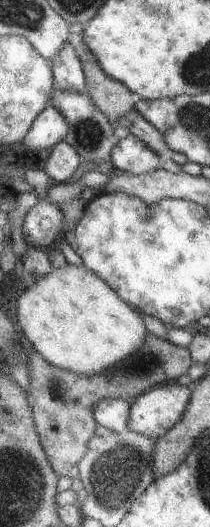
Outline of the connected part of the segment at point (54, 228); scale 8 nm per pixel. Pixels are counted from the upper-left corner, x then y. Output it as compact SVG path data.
M43 194L39 195L38 203L27 212L23 221L23 238L29 246L51 250L56 246L55 239L58 233L61 232L62 222L63 215L59 205L49 203Z

